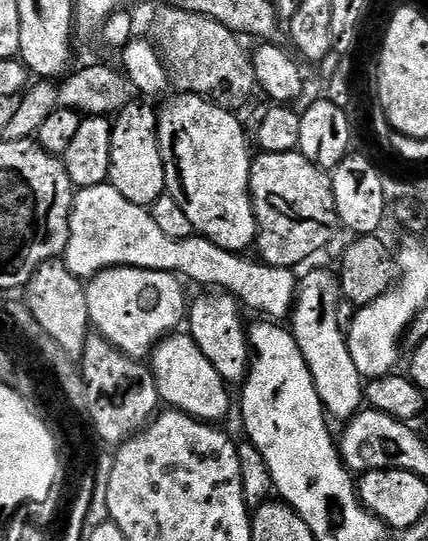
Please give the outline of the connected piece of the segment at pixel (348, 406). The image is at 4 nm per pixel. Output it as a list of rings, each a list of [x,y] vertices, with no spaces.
[[[310,271],[301,276],[300,286],[292,304],[294,340],[300,345],[300,353],[304,353],[304,361],[312,373],[312,381],[316,385],[316,393],[320,397],[323,408],[331,420],[349,421],[364,407],[364,380],[356,369],[356,361],[352,361],[352,353],[348,353],[344,328],[336,321],[336,305],[340,302],[340,279],[330,271]]]

